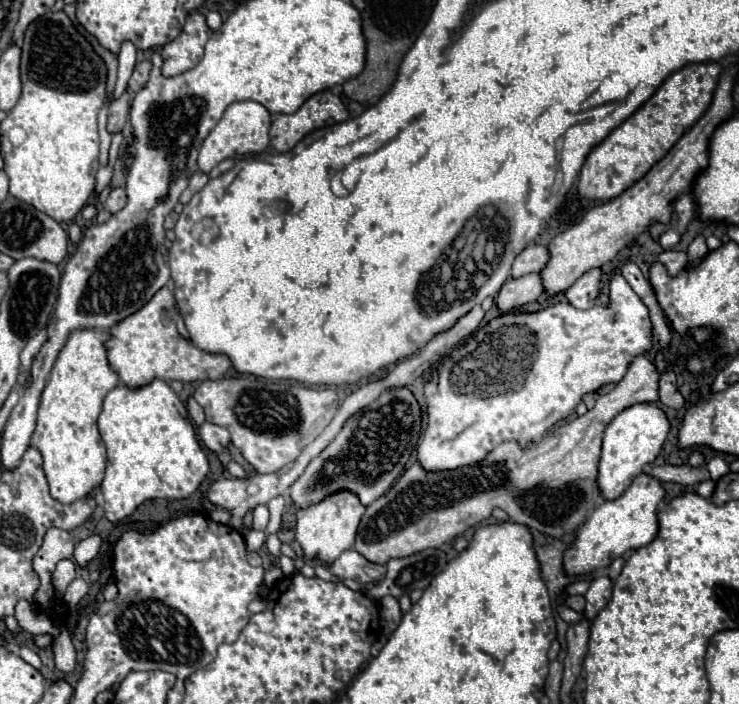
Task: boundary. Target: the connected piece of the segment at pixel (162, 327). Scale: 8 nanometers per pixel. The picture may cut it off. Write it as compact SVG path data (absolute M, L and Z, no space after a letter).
M163 286L141 310L137 310L133 316L127 316L125 320L117 322L113 328L111 328L111 338L105 342L105 348L107 348L107 356L109 356L109 366L117 372L119 380L127 386L127 388L139 388L139 386L145 386L149 384L149 380L165 380L165 382L171 382L171 380L179 380L179 382L203 382L205 378L207 380L219 380L225 376L225 372L229 370L231 362L225 354L209 354L209 352L203 352L199 348L195 348L189 340L181 338L177 328L175 328L175 298L173 298L173 292Z

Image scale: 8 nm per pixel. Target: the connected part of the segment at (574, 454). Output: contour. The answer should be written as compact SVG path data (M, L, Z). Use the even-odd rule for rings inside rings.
M637 356L625 378L615 386L615 390L599 396L593 410L585 416L577 416L571 422L565 422L553 430L555 444L551 444L551 434L547 434L537 446L531 444L527 448L519 448L517 442L499 444L485 460L463 466L459 470L449 472L425 472L419 462L411 464L411 468L391 486L391 490L377 498L371 506L367 506L355 540L355 550L365 556L373 564L387 564L393 558L405 558L413 552L421 552L427 548L439 548L443 544L451 544L457 536L461 536L467 528L487 520L495 508L501 508L509 514L509 518L517 524L525 524L535 528L551 538L561 538L567 532L579 528L589 510L599 502L599 486L597 486L597 464L601 454L601 438L607 424L625 408L633 404L655 404L659 400L659 372L647 360L647 356Z

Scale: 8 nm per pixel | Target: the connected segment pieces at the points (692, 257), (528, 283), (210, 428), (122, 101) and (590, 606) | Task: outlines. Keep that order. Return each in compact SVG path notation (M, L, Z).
M697 234L695 236L695 240L689 244L689 248L687 248L687 254L689 254L689 262L687 262L687 268L691 268L691 266L695 266L701 258L705 258L707 256L707 245L705 241L705 236L703 234Z
M533 272L523 278L509 278L501 292L497 294L497 306L503 314L513 312L515 308L535 302L543 294L543 284L541 284L541 274Z
M203 422L199 428L197 428L197 434L199 438L203 440L203 444L211 450L211 452L221 452L223 448L229 446L229 432L227 428L221 428L217 424L211 424L211 422Z
M125 90L117 100L111 102L109 106L109 122L107 122L107 130L113 134L113 132L119 132L123 130L127 118L129 118L129 108L131 108L131 94Z
M599 576L591 582L585 598L587 598L587 606L585 606L585 612L583 616L591 622L597 612L601 612L605 608L605 604L609 602L609 596L611 596L611 580L607 576Z

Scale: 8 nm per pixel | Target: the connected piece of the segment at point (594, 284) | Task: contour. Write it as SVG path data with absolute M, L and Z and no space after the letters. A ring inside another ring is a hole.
M591 268L589 272L585 272L567 292L567 300L581 310L587 310L591 306L597 304L597 296L599 296L599 284L601 284L601 268Z

